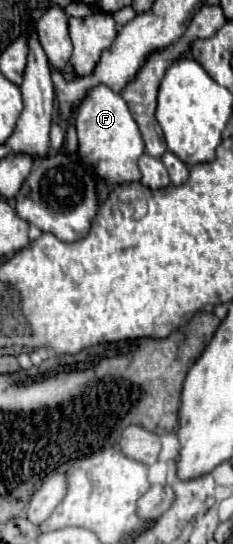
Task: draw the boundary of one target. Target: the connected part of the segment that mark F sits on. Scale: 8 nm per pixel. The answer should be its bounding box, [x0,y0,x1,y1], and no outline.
[75,84,145,184]

